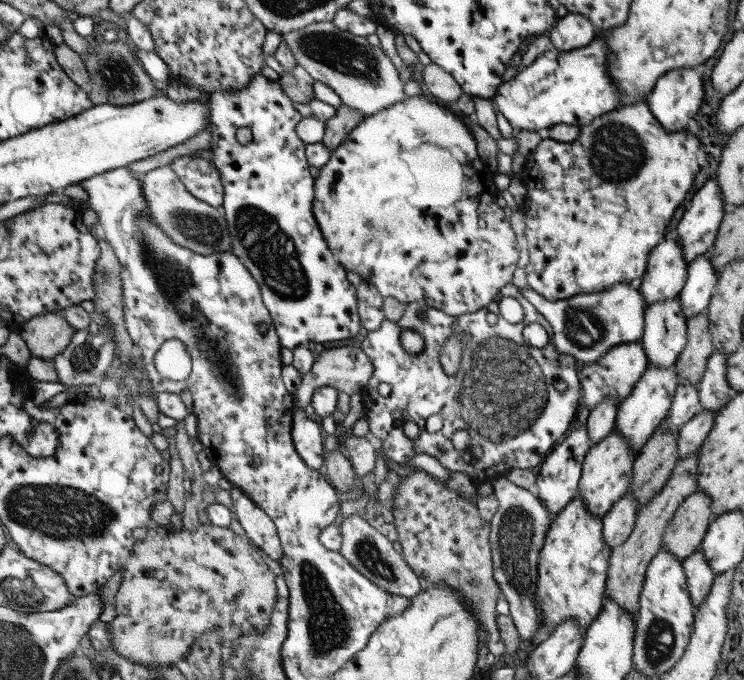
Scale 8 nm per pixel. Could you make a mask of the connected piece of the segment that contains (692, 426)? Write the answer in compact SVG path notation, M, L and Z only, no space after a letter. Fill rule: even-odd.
M702 410L680 426L677 436L677 460L693 454L707 436L717 410Z

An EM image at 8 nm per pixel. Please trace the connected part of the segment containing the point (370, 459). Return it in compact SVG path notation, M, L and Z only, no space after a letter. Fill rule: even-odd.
M340 430L340 436L342 438L340 442L343 442L343 444L345 445L346 448L345 456L348 457L354 472L360 477L363 477L364 474L367 474L368 472L372 472L374 467L373 464L375 462L375 457L377 454L373 449L373 446L369 443L371 441L370 435L355 437L354 435L351 434L350 431L349 433L347 433L347 438L343 439L342 434L343 434L342 430Z

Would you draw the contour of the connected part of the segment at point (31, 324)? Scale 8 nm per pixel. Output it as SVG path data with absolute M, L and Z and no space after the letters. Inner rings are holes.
M59 311L33 316L14 331L23 339L32 356L43 359L52 359L59 356L60 352L69 344L72 334L75 332Z

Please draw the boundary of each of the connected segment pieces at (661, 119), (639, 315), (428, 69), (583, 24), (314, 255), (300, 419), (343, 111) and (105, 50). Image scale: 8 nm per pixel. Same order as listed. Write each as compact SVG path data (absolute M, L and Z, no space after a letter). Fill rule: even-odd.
M674 68L658 78L644 102L657 123L667 132L684 130L691 123L699 106L703 104L703 80L699 73L694 71L694 68Z
M618 282L601 292L573 295L565 300L548 301L528 286L520 293L539 311L551 327L551 344L559 354L569 354L581 366L595 363L611 347L637 342L644 325L644 300L635 282Z
M436 64L425 65L421 73L422 85L434 98L453 105L461 96L460 85L457 85L453 77Z
M567 13L554 21L549 38L555 50L573 50L587 46L597 29L580 14Z
M256 74L247 85L243 86L243 89L239 91L219 91L213 92L207 99L207 109L209 109L209 118L211 118L211 146L208 150L211 151L211 160L213 167L217 169L220 174L220 181L223 187L223 198L221 211L226 221L228 234L231 237L231 252L241 260L242 265L249 271L249 274L256 280L258 284L262 303L268 310L271 317L271 325L274 331L277 333L280 345L282 347L292 348L299 345L305 345L308 342L331 342L333 340L343 340L355 336L360 328L359 317L357 314L356 304L356 290L346 279L346 270L339 264L330 251L327 248L326 242L321 236L319 227L315 223L315 218L312 212L313 202L313 183L314 178L309 173L309 164L306 162L304 156L304 143L295 134L294 127L297 122L301 120L299 112L292 106L292 101L285 96L283 90L277 81L268 80L261 74ZM237 128L249 128L251 129L251 140L247 144L238 144L235 140L235 131Z
M305 411L292 413L291 438L299 458L313 470L323 469L324 448L321 443L321 428L318 420L309 418Z
M341 104L336 109L335 115L325 122L322 144L327 148L327 152L333 152L338 148L342 140L362 119L361 112Z
M97 36L92 38L92 48L81 56L88 74L85 94L93 105L110 104L111 106L129 106L157 94L154 82L144 71L139 59L133 51L128 37L105 42Z

